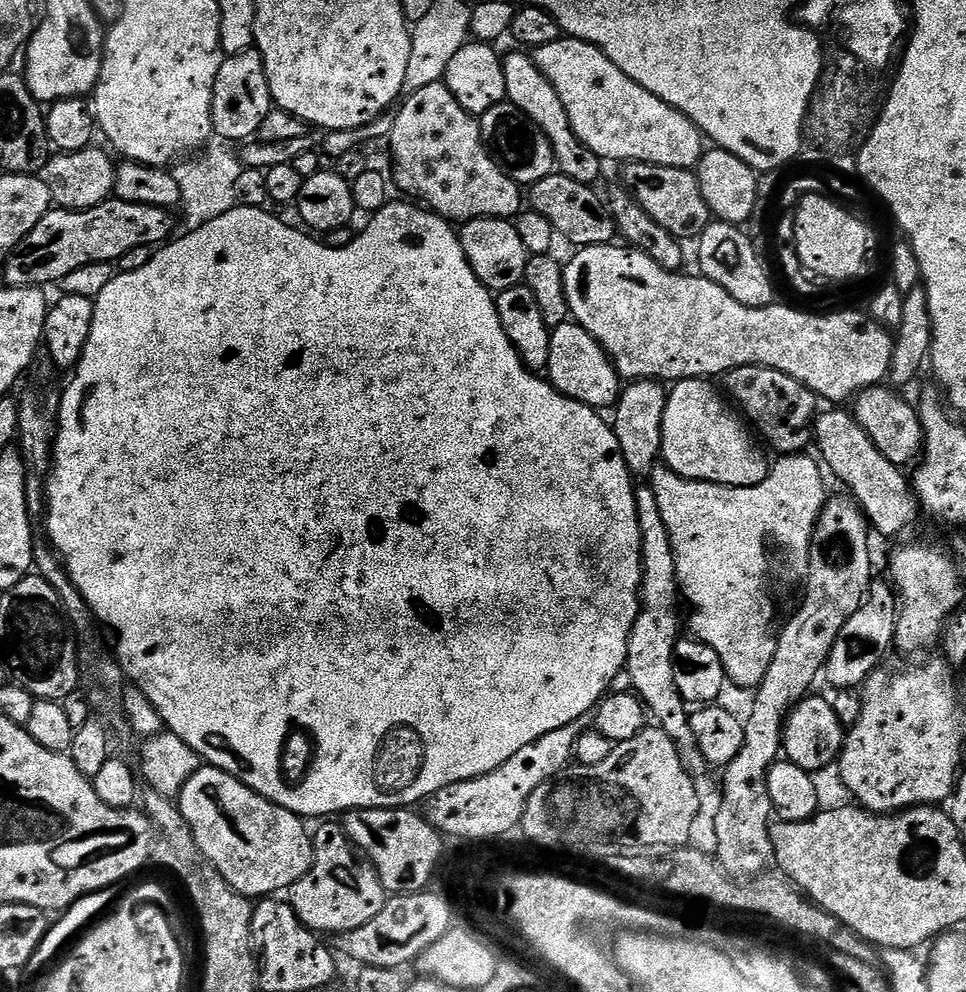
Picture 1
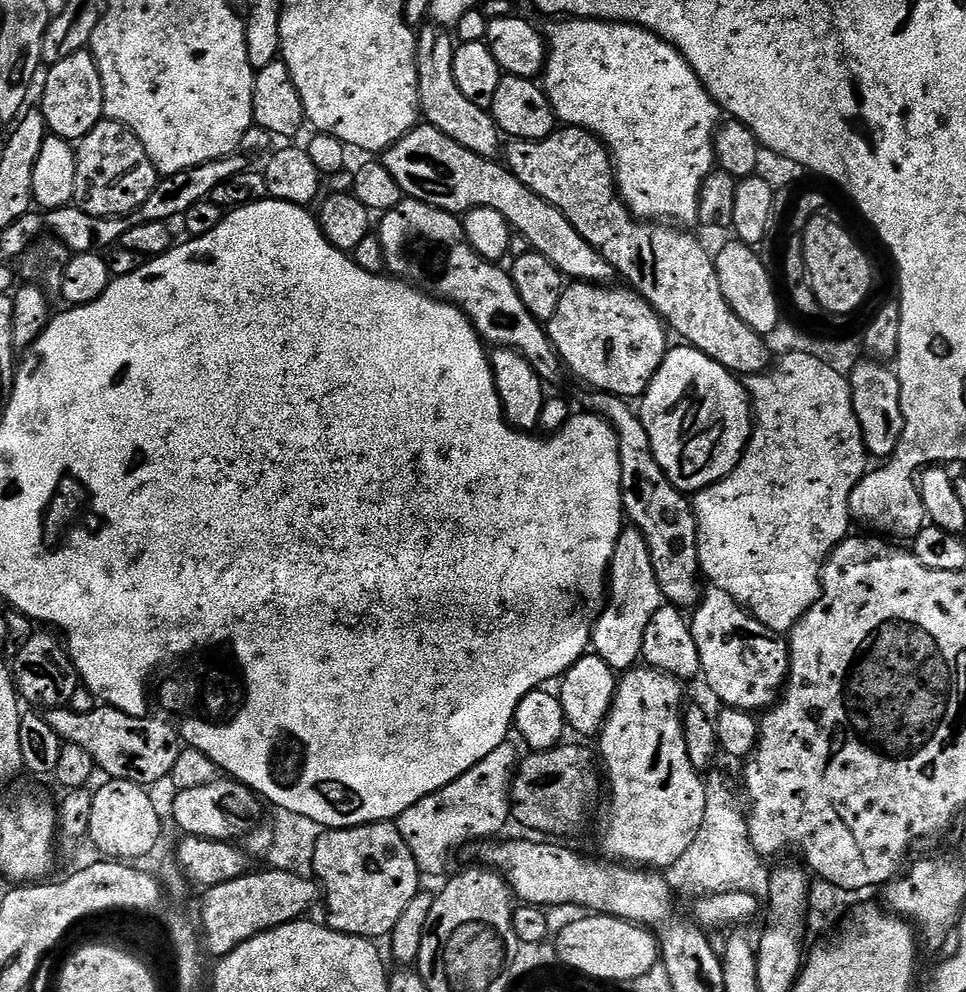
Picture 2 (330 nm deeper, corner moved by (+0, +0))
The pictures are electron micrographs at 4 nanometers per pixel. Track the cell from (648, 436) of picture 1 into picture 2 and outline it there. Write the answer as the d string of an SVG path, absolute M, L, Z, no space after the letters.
M626 526L614 546L614 558L608 565L606 603L592 627L591 651L617 674L623 674L642 660L642 634L650 626L650 618L658 614L666 601L654 574L654 562L646 546L646 538L637 528Z

